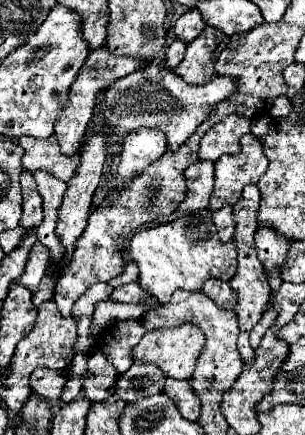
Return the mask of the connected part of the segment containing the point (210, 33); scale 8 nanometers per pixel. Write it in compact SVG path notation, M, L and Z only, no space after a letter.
M206 26L206 30L188 44L186 56L178 68L174 68L176 74L180 74L190 84L204 84L214 72L216 58L220 56L220 50L226 48L228 36L212 26Z

